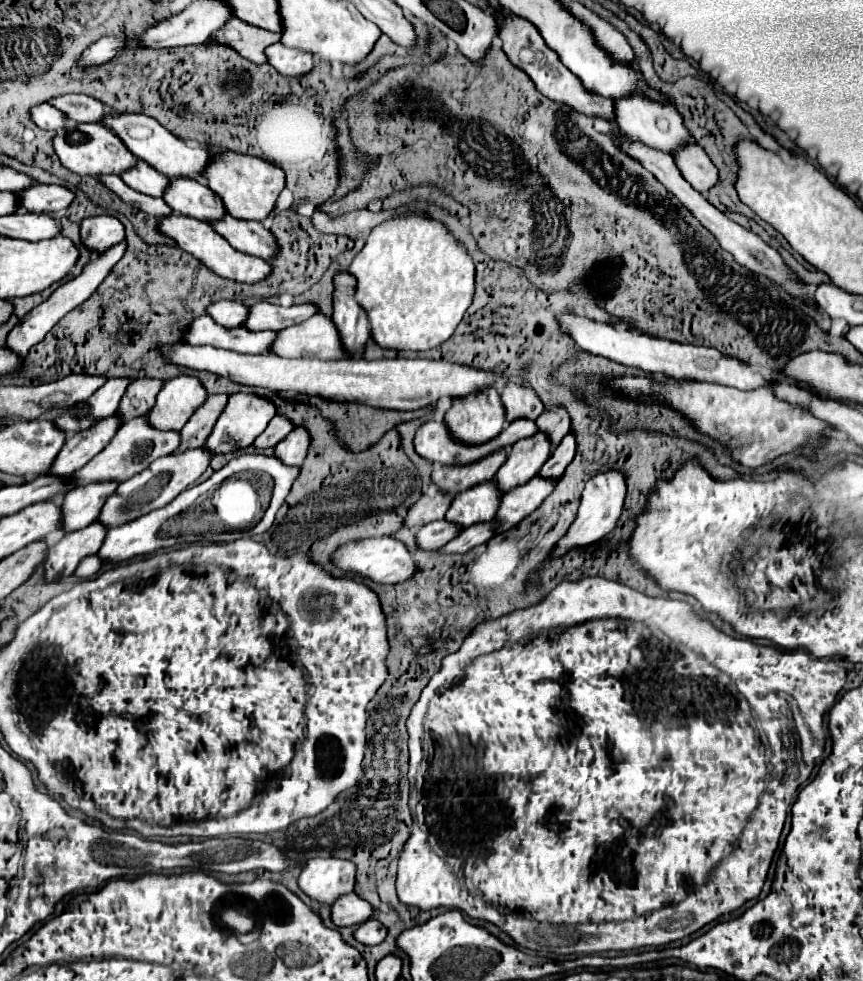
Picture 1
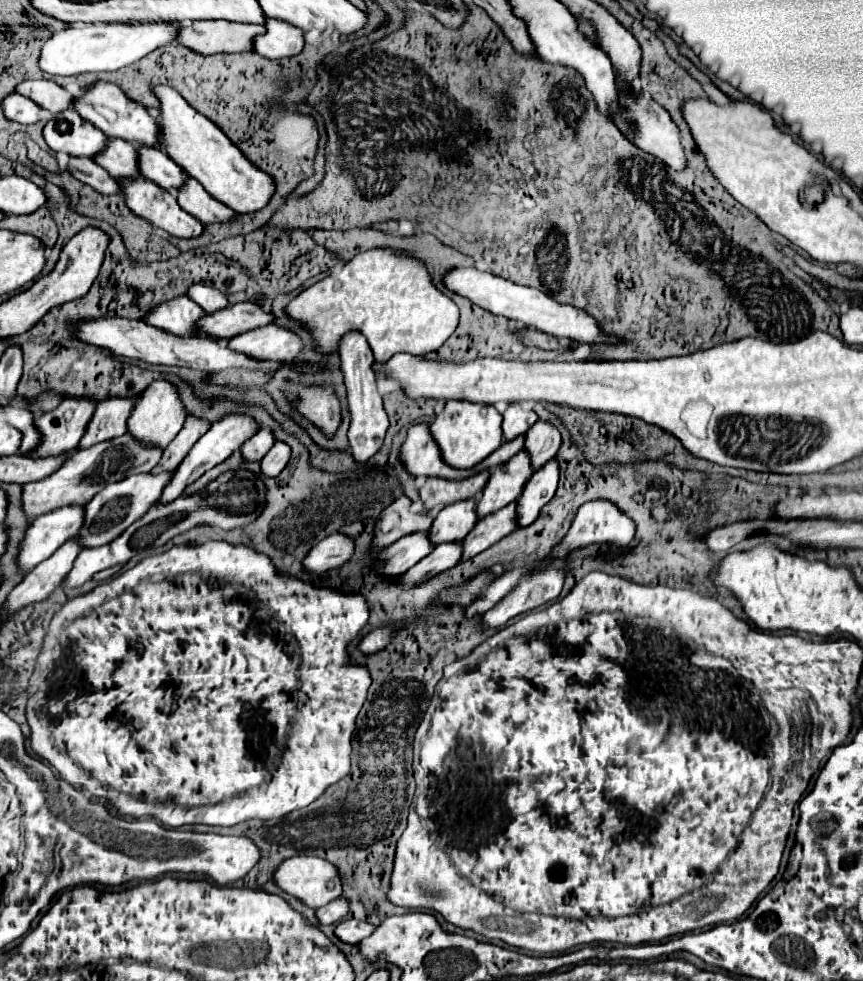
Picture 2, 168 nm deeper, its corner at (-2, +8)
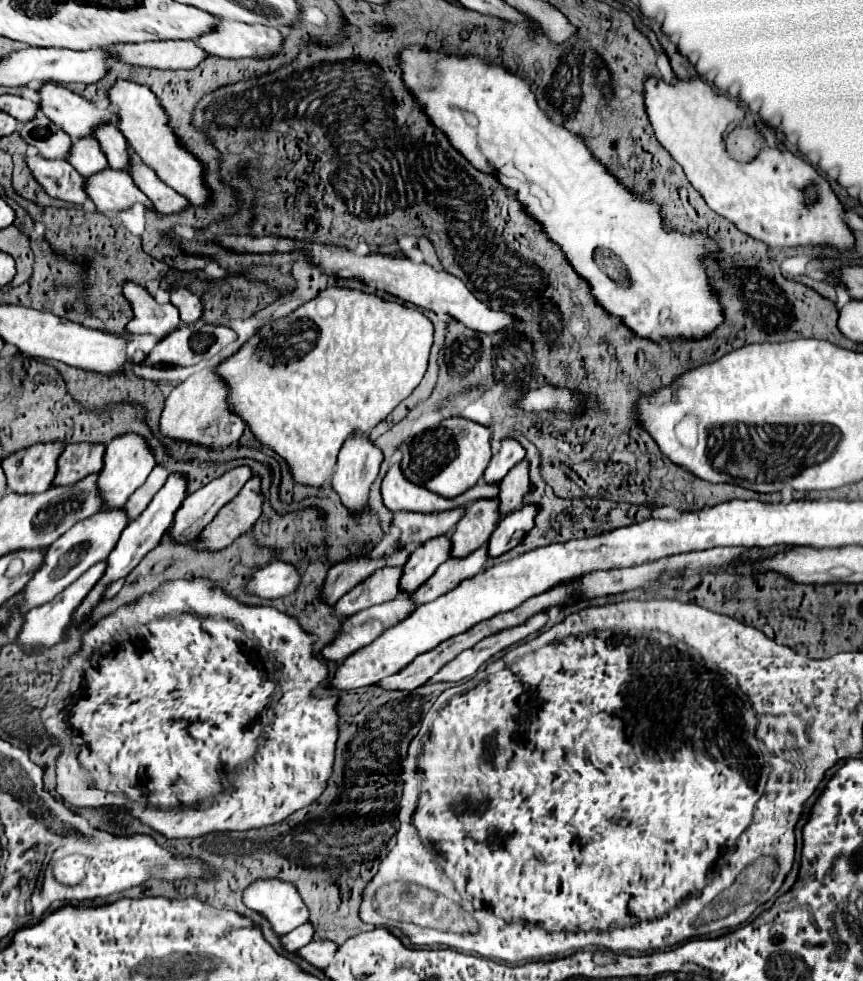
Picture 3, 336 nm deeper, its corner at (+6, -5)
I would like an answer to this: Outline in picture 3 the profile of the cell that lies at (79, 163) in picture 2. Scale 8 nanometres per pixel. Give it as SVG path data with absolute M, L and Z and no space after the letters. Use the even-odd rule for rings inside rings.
M26 156L26 162L28 168L32 168L36 180L44 186L44 190L50 196L72 204L84 204L90 200L86 194L84 176L80 176L66 160L46 160Z

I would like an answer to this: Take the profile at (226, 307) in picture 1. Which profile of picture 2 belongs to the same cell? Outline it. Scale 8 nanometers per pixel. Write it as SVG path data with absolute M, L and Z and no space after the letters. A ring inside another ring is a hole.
M192 285L188 289L188 297L198 303L206 313L212 313L212 311L218 311L218 309L224 309L228 307L228 299L224 293L220 293L218 289L214 287L206 287L206 285Z

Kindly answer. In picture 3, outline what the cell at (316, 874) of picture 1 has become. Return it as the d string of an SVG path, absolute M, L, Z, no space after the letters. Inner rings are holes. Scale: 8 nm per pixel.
M278 878L256 880L256 884L250 884L244 890L244 904L266 916L278 934L288 934L310 920L310 910L298 888Z

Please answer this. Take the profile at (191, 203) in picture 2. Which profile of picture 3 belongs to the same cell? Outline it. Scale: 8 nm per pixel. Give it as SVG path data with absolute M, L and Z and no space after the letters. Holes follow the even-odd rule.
M132 152L132 178L136 182L136 186L152 200L154 208L162 214L178 214L184 212L186 208L190 208L190 202L180 196L176 190L172 190L170 186L166 186L154 172L152 168L148 168L134 152Z

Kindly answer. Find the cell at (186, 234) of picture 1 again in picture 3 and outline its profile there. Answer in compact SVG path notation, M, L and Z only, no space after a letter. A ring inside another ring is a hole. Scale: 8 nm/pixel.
M112 168L88 178L88 196L102 214L118 214L132 208L134 204L142 204L144 208L154 210L152 202L134 184L132 176L128 176L128 172L116 172Z

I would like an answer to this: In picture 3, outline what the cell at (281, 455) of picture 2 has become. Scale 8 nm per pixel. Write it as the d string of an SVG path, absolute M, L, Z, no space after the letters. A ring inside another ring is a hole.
M254 474L244 484L240 494L228 506L224 506L216 514L216 518L204 528L204 532L200 534L198 548L208 548L208 550L226 548L228 544L232 544L232 540L238 534L250 532L252 524L262 514L262 504L264 504L262 480L260 476Z

